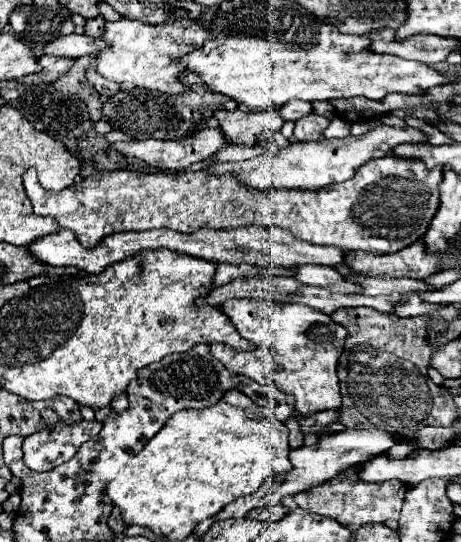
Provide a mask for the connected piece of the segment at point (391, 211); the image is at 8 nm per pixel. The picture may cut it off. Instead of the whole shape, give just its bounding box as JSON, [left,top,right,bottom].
[23,155,441,255]

